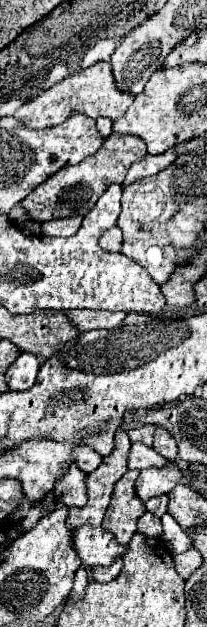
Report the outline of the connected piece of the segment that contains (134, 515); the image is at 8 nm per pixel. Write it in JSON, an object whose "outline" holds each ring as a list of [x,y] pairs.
{"outline":[[[127,471],[113,489],[109,509],[103,519],[103,527],[113,531],[119,543],[129,543],[131,537],[137,533],[137,521],[145,513],[145,503],[137,497],[135,481],[139,471]]]}

